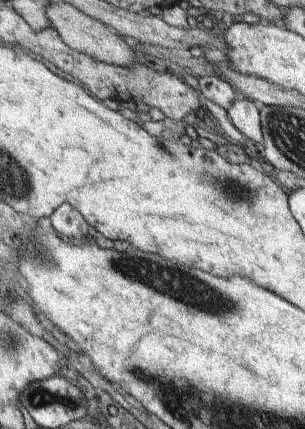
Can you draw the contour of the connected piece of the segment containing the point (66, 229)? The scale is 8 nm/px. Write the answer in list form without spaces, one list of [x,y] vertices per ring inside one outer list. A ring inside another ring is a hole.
[[[61,203],[61,206],[51,213],[49,219],[52,227],[59,235],[70,237],[75,241],[91,239],[91,228],[85,223],[81,213],[67,203]]]

